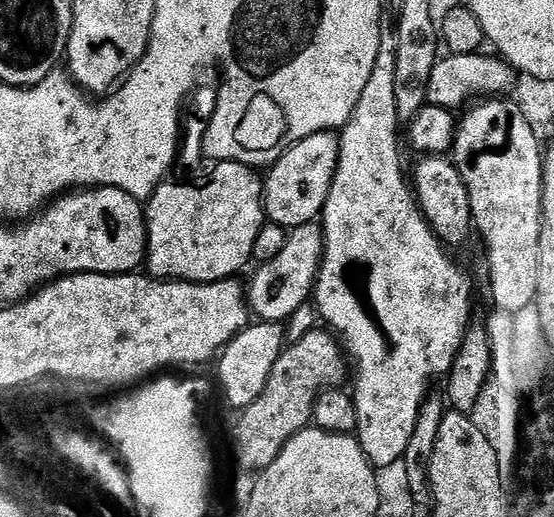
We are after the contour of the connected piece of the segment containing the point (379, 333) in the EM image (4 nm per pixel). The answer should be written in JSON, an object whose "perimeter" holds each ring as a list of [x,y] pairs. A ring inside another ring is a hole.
{"perimeter":[[[384,18],[381,27],[373,73],[369,73],[361,101],[357,101],[339,135],[339,164],[321,216],[323,261],[313,292],[313,306],[320,320],[337,336],[353,368],[357,438],[365,457],[376,469],[404,458],[419,411],[431,391],[431,382],[451,374],[453,361],[465,341],[468,327],[472,326],[471,310],[475,307],[475,283],[470,273],[436,237],[419,210],[408,180],[407,183],[403,180],[403,163],[399,160],[401,122],[394,93],[396,20]]]}

